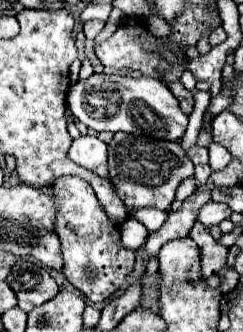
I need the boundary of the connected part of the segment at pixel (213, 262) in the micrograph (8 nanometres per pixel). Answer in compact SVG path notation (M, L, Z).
M197 220L189 232L189 238L201 250L201 274L203 278L211 278L227 264L227 250L217 244L217 240L209 234L209 230Z

